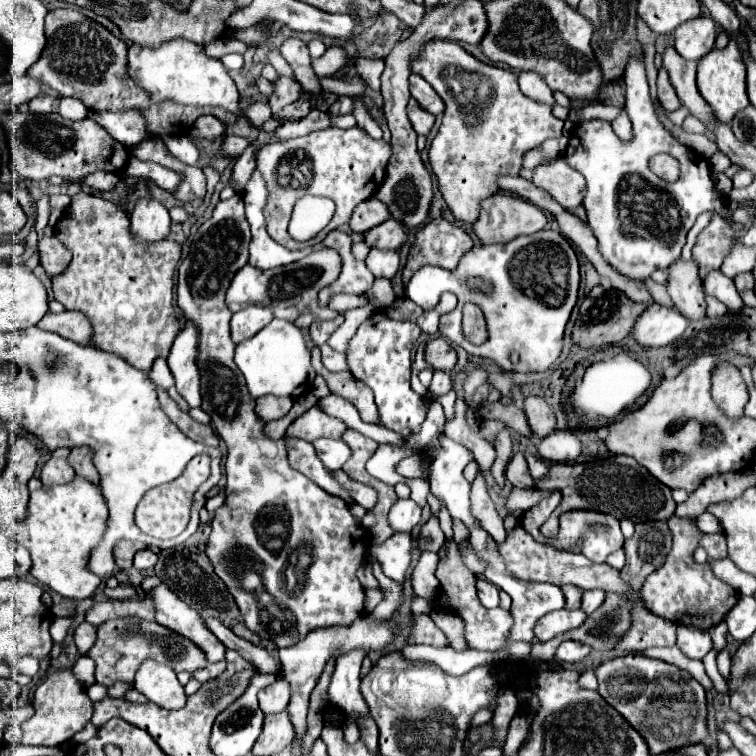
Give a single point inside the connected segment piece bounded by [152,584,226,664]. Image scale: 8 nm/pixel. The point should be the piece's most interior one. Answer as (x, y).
(171, 612)

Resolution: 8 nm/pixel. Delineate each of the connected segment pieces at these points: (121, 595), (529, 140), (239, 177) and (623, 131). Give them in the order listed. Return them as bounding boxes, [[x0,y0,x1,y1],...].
[[104,586,138,600],[410,40,564,222],[232,146,256,194],[612,110,632,140]]

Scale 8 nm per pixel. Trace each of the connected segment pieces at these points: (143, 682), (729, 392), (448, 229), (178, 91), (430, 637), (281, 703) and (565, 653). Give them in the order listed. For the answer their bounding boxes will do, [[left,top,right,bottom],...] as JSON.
[[134,660,186,708],[712,364,748,418],[402,218,474,284],[128,40,238,114],[410,614,448,646],[258,678,290,714],[556,642,590,664]]

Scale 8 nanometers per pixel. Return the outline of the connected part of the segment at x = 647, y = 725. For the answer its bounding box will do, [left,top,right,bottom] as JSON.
[594,654,706,754]

